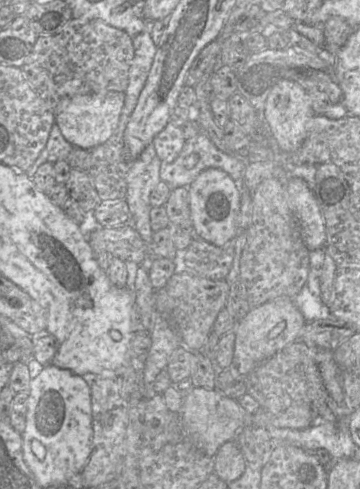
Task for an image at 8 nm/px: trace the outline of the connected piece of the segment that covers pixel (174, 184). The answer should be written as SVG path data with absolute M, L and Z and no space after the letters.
M205 132L186 139L179 156L171 163L162 162L160 179L171 189L189 187L207 168L228 173L234 181L244 181L246 162L219 150Z

